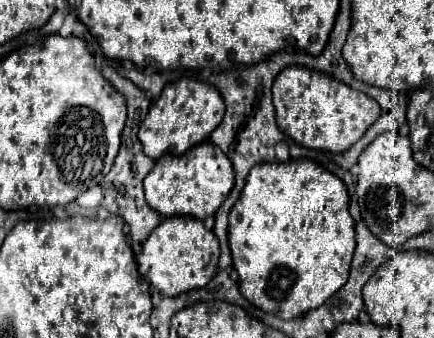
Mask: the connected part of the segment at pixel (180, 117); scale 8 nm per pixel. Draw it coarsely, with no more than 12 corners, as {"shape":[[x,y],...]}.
{"shape":[[181,78],[139,128],[143,152],[183,154],[225,116],[215,86]]}

